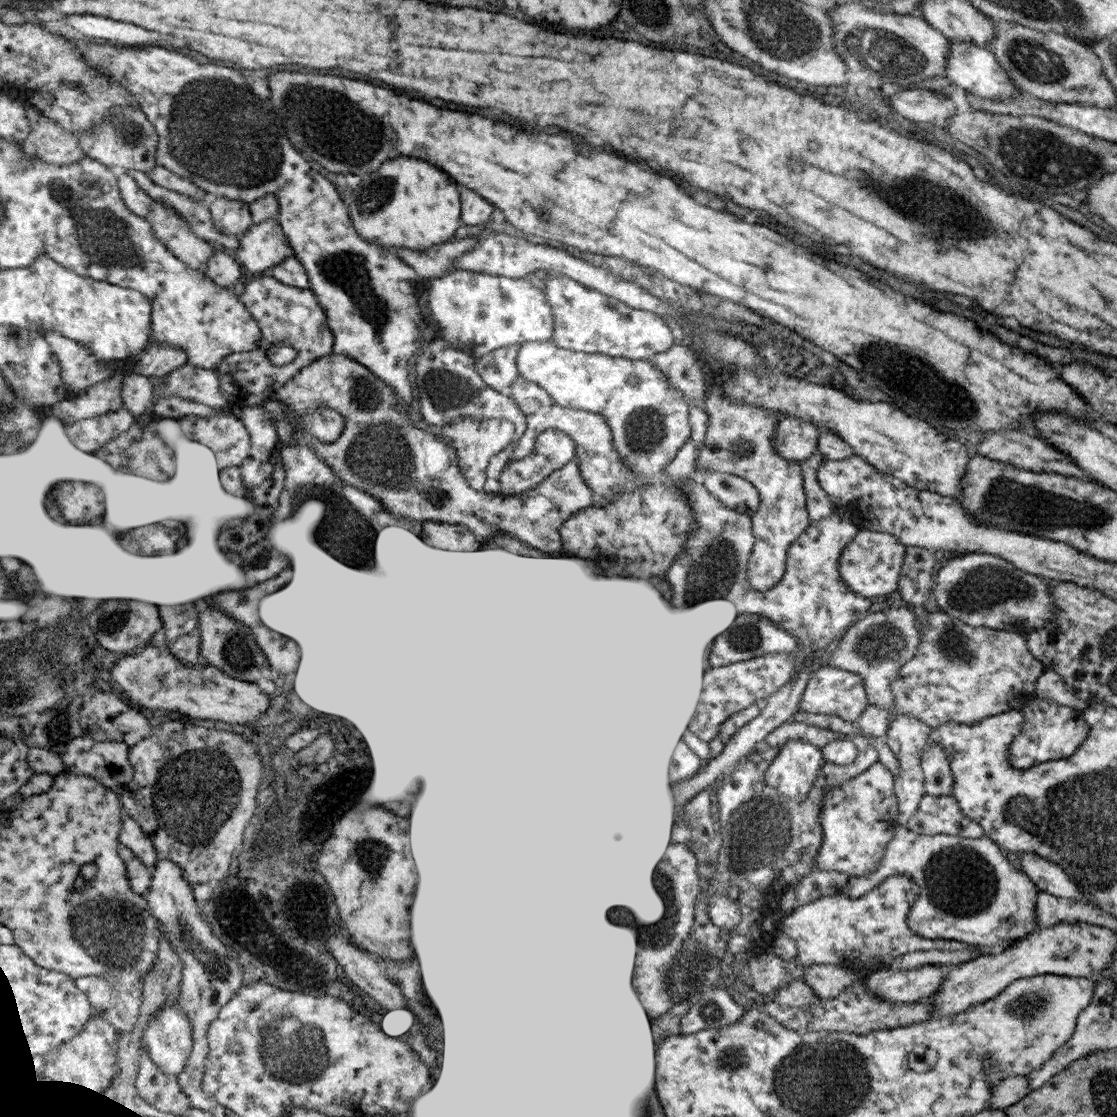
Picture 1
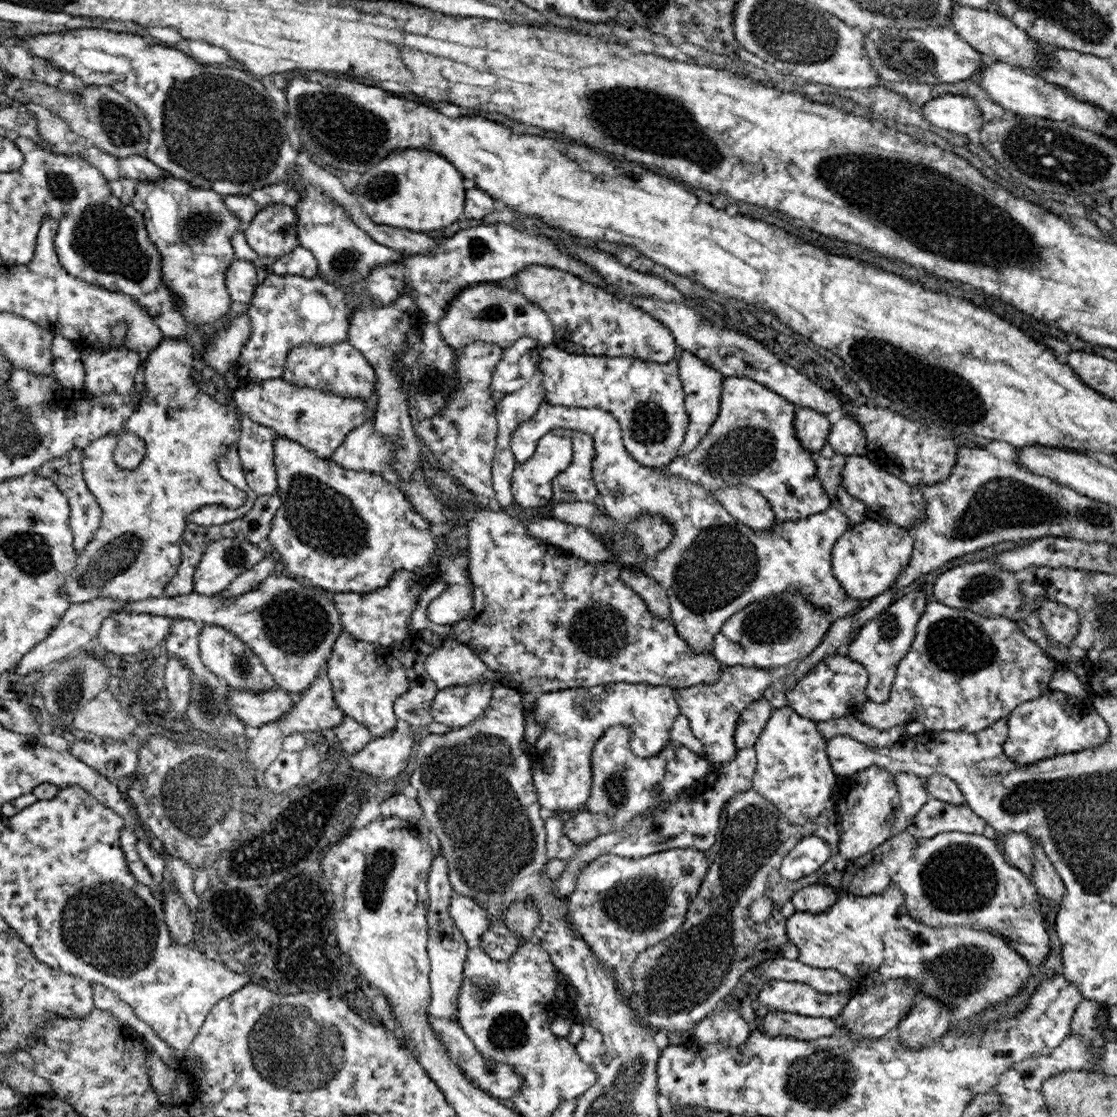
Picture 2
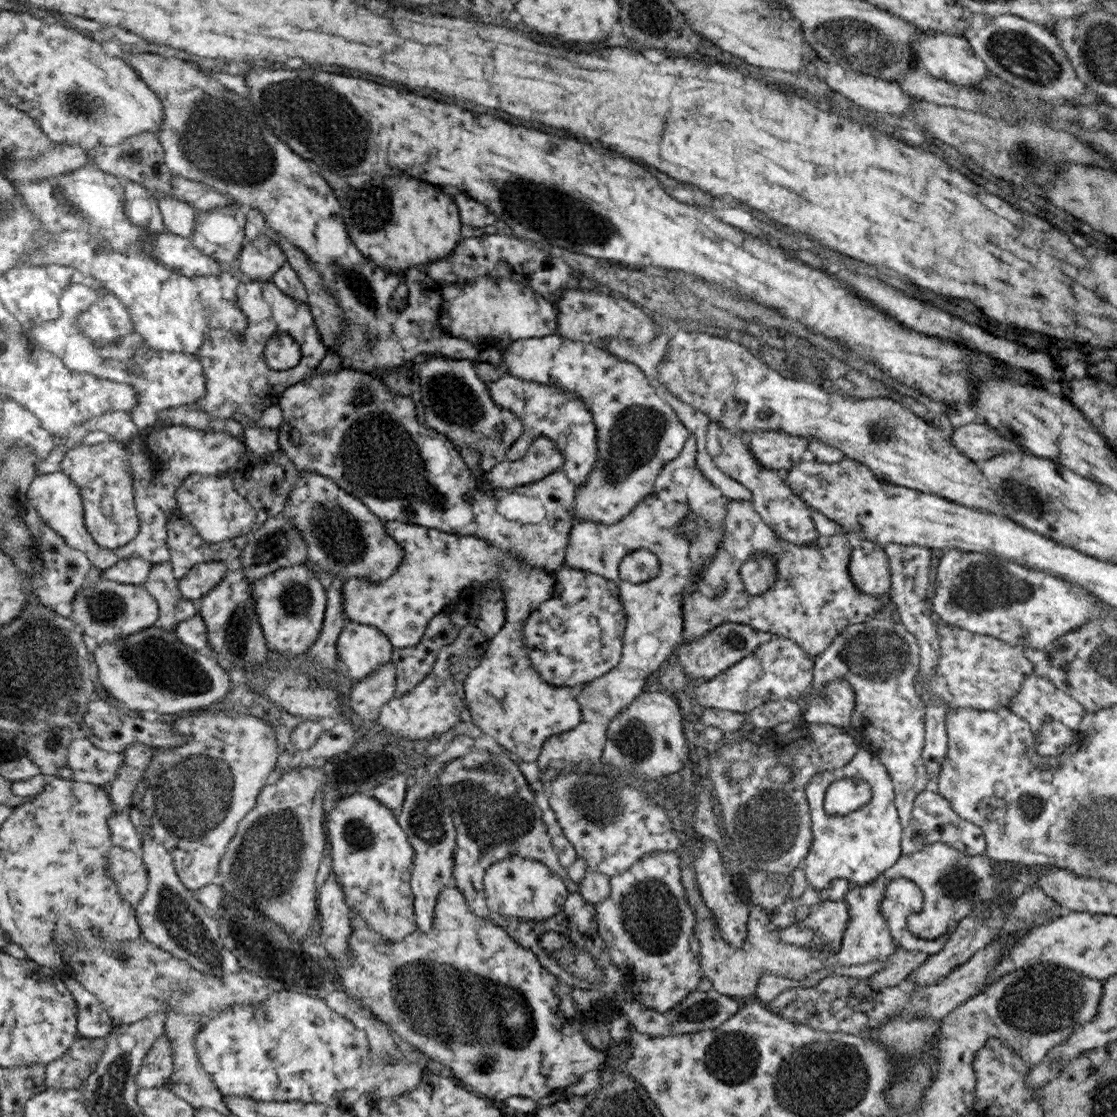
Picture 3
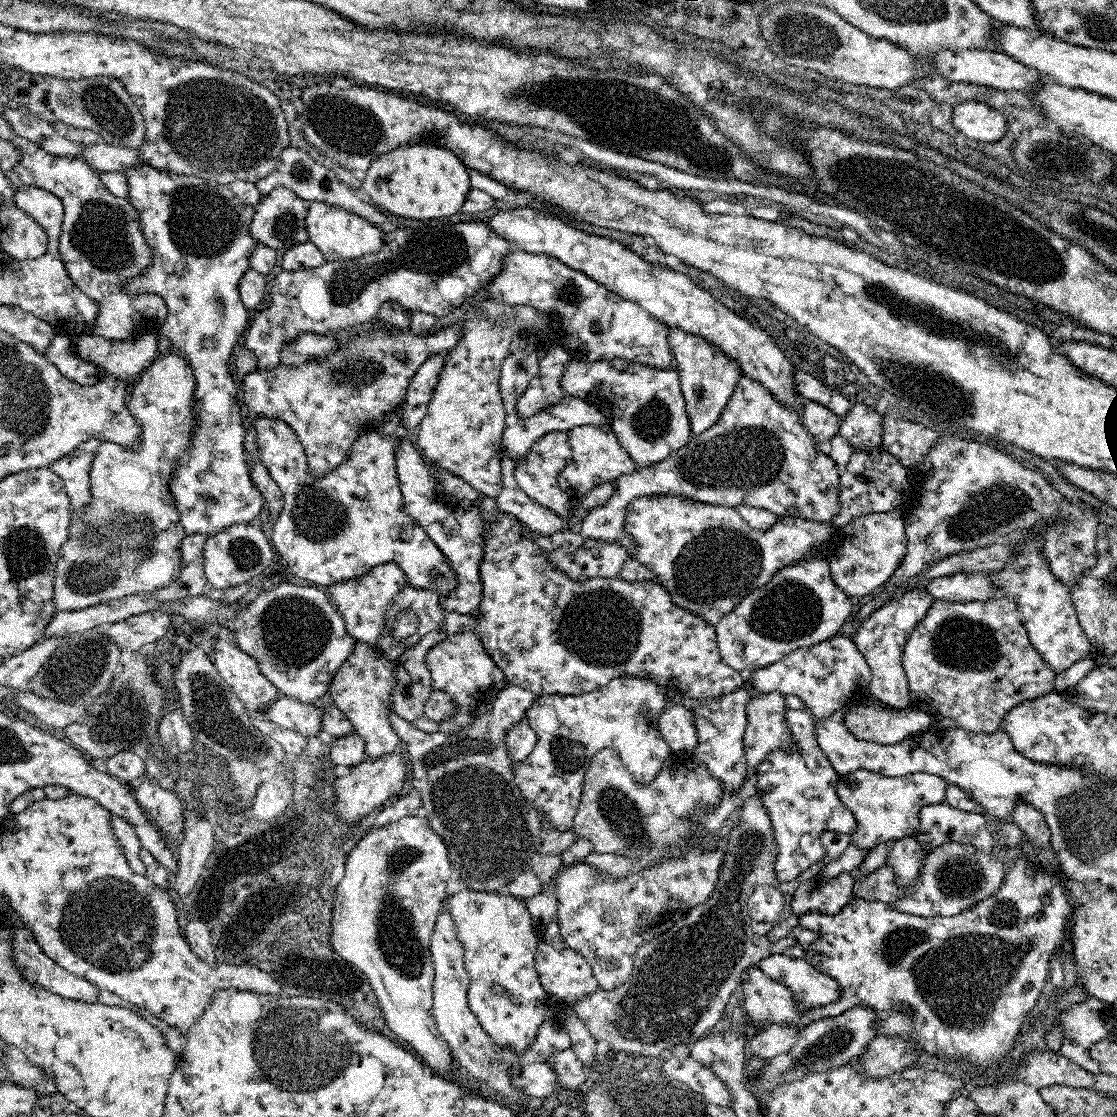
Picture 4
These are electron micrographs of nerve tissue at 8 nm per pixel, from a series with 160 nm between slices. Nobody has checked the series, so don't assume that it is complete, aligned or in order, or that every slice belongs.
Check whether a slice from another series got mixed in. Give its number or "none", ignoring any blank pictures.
none

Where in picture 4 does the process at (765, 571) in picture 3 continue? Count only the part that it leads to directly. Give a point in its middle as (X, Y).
(759, 454)

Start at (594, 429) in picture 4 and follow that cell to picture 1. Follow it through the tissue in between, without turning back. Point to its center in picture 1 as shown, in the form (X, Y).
(416, 475)

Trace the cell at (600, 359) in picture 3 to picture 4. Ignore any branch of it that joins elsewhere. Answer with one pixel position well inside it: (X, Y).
(645, 407)

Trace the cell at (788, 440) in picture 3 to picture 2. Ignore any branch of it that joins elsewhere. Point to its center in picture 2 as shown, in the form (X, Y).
(813, 430)

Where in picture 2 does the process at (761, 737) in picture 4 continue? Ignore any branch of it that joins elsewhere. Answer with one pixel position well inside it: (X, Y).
(753, 720)

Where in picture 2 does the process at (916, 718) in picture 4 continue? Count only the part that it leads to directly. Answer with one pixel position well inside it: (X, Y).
(849, 725)

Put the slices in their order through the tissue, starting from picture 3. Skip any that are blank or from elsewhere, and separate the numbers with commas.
3, 1, 2, 4

